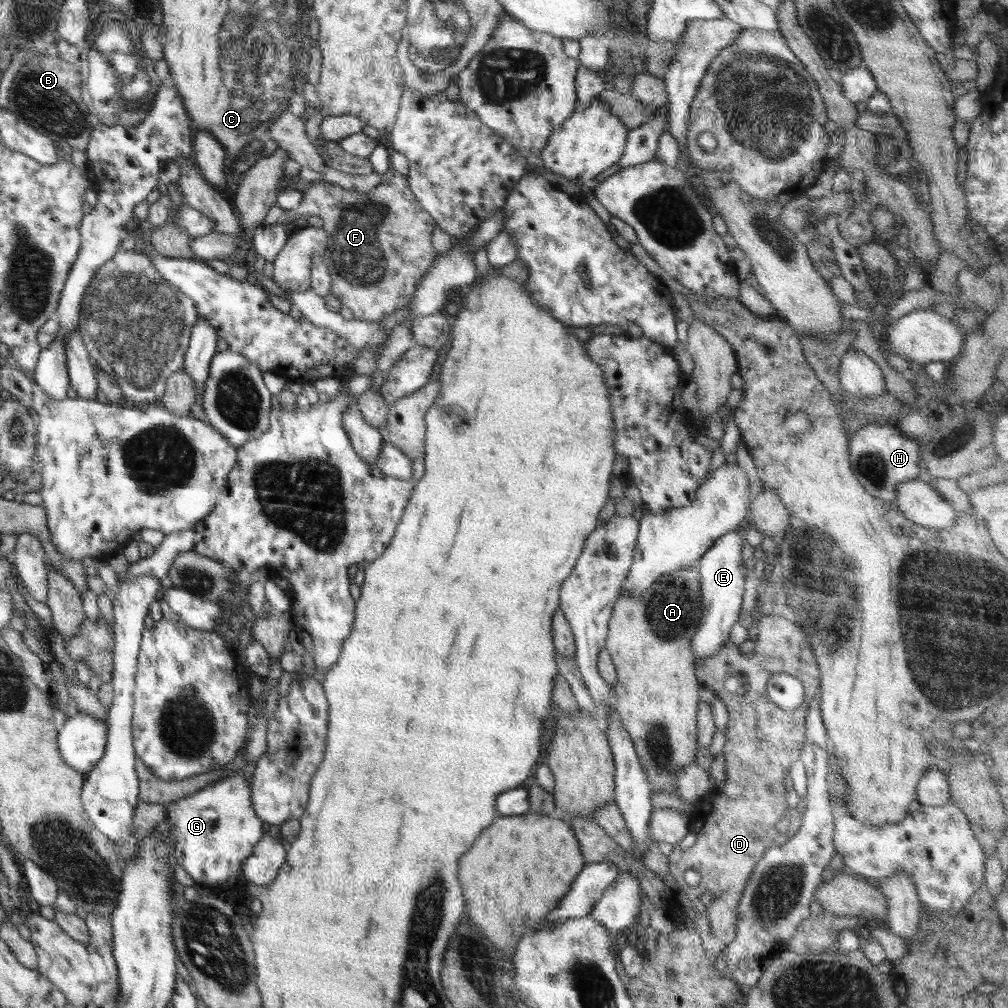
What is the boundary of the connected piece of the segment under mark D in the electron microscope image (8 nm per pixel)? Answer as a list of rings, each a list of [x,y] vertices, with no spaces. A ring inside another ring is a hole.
[[[763,614],[758,615],[756,619],[756,624],[759,627],[759,635],[758,639],[755,642],[754,650],[752,653],[747,654],[740,654],[738,652],[738,648],[734,646],[734,644],[730,644],[728,642],[728,646],[722,646],[720,648],[720,652],[718,654],[714,654],[714,656],[710,656],[710,658],[704,658],[704,660],[696,660],[695,661],[695,676],[699,684],[704,684],[708,688],[712,689],[714,692],[714,696],[720,697],[722,703],[728,707],[728,723],[725,729],[726,735],[726,746],[724,746],[724,750],[721,754],[726,759],[725,765],[725,773],[726,773],[726,782],[724,782],[724,786],[722,789],[717,791],[716,796],[714,796],[714,800],[708,800],[708,802],[704,802],[702,806],[699,808],[704,816],[703,826],[700,826],[700,831],[696,831],[697,837],[695,840],[694,845],[692,848],[688,848],[687,850],[681,850],[676,848],[672,854],[668,856],[669,858],[669,868],[670,875],[675,878],[675,881],[678,883],[678,888],[683,890],[686,894],[689,894],[689,899],[691,902],[694,903],[693,911],[694,914],[702,913],[703,918],[707,918],[709,921],[709,926],[712,929],[712,932],[715,934],[716,938],[720,939],[726,945],[729,942],[732,942],[736,936],[736,924],[738,920],[738,912],[737,906],[738,902],[740,902],[740,898],[742,898],[742,892],[744,892],[744,886],[746,886],[746,882],[748,882],[748,878],[750,878],[750,874],[752,874],[754,870],[754,866],[758,865],[758,862],[763,858],[763,855],[766,853],[766,850],[769,850],[771,846],[780,846],[786,844],[793,836],[794,833],[797,832],[801,823],[801,815],[796,813],[795,810],[790,809],[787,805],[786,800],[786,776],[789,775],[788,770],[794,762],[801,760],[801,750],[803,749],[803,745],[805,742],[805,719],[807,716],[808,710],[808,703],[812,701],[812,697],[816,695],[816,691],[819,690],[820,687],[820,671],[818,670],[818,663],[816,660],[816,649],[812,650],[810,647],[810,643],[808,643],[808,639],[806,639],[806,633],[800,629],[800,625],[796,624],[794,621],[790,621],[790,619],[786,619],[784,617],[780,617],[780,615],[776,614]],[[776,673],[788,673],[794,675],[796,678],[801,680],[804,688],[804,702],[800,704],[800,706],[796,707],[793,711],[786,711],[782,710],[777,704],[774,704],[768,693],[766,692],[767,689],[767,682],[769,678]],[[690,868],[698,871],[701,874],[701,881],[699,883],[699,889],[696,891],[693,886],[687,886],[686,883],[683,881],[683,874],[686,870],[690,870]],[[711,891],[714,896],[711,904],[704,906],[699,900],[699,892]]]

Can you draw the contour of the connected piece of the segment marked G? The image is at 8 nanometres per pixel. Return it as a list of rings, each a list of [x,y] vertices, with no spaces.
[[[242,774],[218,781],[165,807],[166,821],[176,842],[173,853],[196,886],[212,887],[240,876],[246,858],[263,837],[263,820],[254,812],[251,788]]]

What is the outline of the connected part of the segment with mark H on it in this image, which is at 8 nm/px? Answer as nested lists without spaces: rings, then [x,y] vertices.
[[[870,422],[854,432],[848,442],[849,459],[858,482],[864,490],[884,504],[896,505],[896,486],[920,478],[922,447],[911,438],[904,436],[895,423],[879,424]]]

